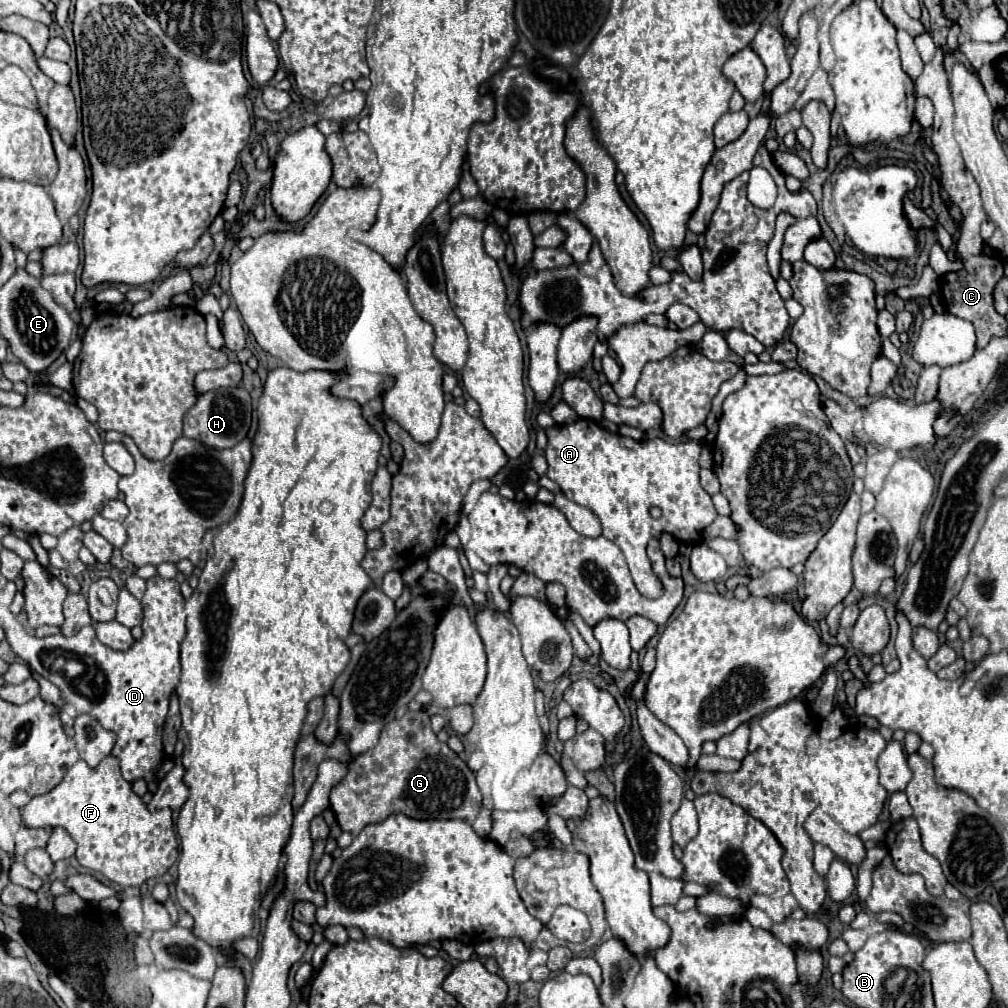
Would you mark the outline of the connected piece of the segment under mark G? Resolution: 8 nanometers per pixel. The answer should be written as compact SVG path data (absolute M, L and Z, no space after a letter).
M408 711L400 719L384 725L378 745L362 755L348 751L348 735L338 733L332 743L322 743L314 735L300 737L294 751L294 811L308 795L308 771L316 771L324 759L336 759L348 765L346 777L330 791L330 811L336 815L342 831L354 837L372 823L382 823L390 815L402 813L412 819L450 819L460 817L472 823L480 811L480 791L474 773L430 729L430 715Z

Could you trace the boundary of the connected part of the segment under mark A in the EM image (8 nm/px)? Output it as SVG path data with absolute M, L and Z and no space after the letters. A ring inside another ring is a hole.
M584 417L548 427L546 435L546 477L556 481L570 501L588 507L600 519L602 535L622 549L636 589L648 599L658 599L664 587L646 557L648 541L662 531L670 531L680 543L698 543L704 527L718 515L710 495L702 489L698 479L698 455L702 445L698 441L634 441L610 433L598 421ZM652 507L662 511L660 519L650 515Z

